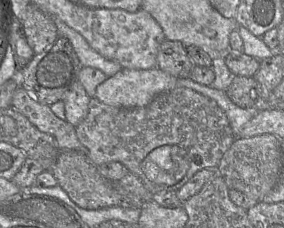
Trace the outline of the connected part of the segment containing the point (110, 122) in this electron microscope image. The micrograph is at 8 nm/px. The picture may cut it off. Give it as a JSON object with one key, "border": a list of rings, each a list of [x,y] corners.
{"border":[[[175,87],[163,92],[147,105],[136,108],[115,107],[104,104],[95,97],[91,98],[87,117],[75,127],[75,130],[94,165],[121,162],[129,172],[141,179],[153,195],[169,191],[177,192],[196,172],[217,168],[237,138],[227,115],[216,101],[184,87]]]}

